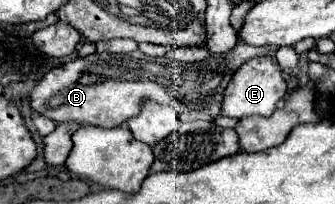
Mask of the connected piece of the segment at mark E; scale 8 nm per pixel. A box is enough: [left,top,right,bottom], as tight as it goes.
[222,58,286,118]

